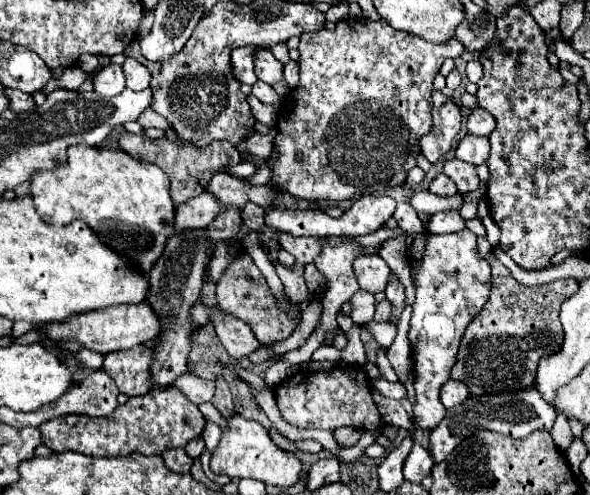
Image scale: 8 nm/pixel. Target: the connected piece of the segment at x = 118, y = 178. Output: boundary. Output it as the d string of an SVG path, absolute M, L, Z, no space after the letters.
M72 146L68 150L66 166L56 166L56 170L42 170L30 178L30 196L34 200L36 212L54 224L70 224L72 220L82 220L98 238L124 254L130 262L136 262L148 274L148 270L160 258L166 240L174 232L174 204L170 200L170 180L154 164L144 164L122 150L114 148L90 148L90 146Z

